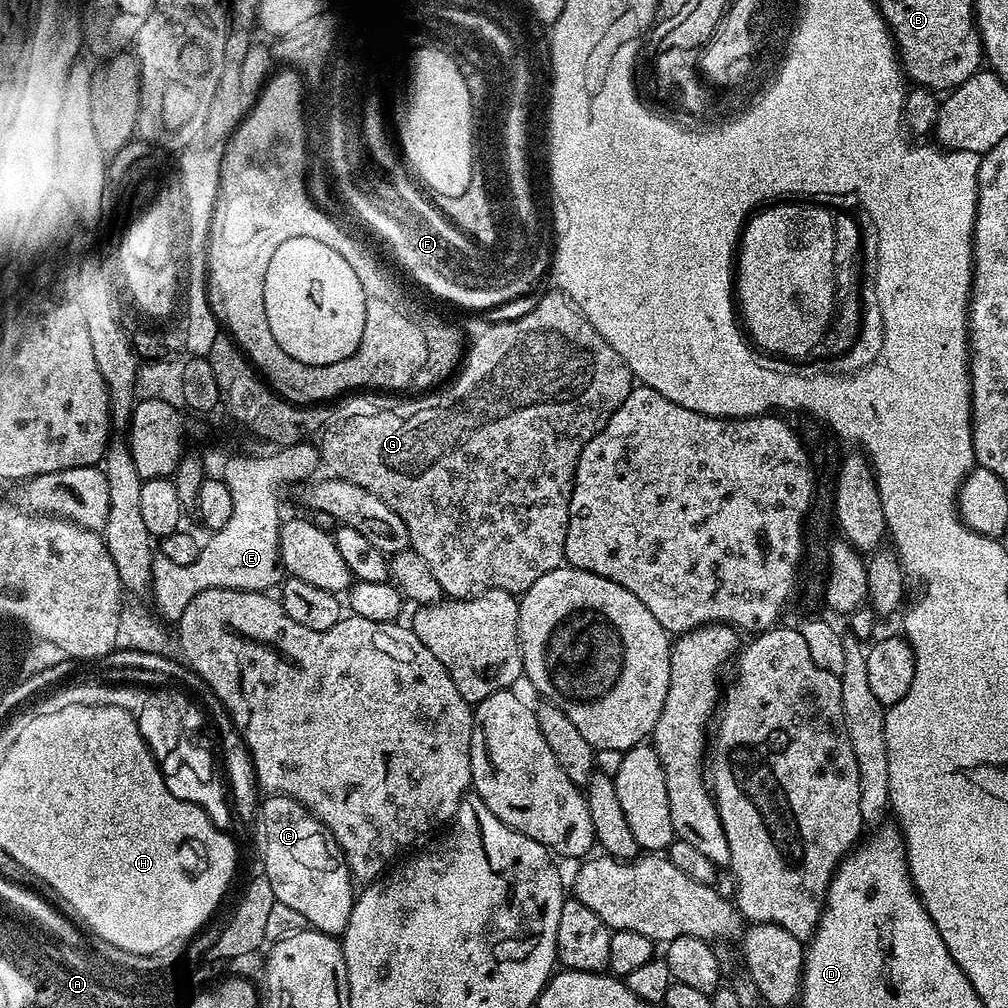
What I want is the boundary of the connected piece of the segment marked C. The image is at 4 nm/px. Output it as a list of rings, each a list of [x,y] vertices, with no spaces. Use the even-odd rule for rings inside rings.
[[[269,795],[262,804],[262,829],[264,828],[264,870],[263,875],[268,878],[271,889],[274,890],[274,898],[277,904],[282,906],[291,906],[293,910],[298,910],[298,914],[302,914],[302,918],[306,918],[309,929],[324,932],[327,936],[339,937],[346,930],[346,926],[350,922],[350,914],[356,907],[357,893],[352,892],[352,884],[354,885],[354,877],[351,869],[348,868],[348,859],[344,856],[343,850],[338,842],[332,837],[332,831],[325,826],[315,814],[306,806],[302,806],[294,798],[289,796],[273,796]]]

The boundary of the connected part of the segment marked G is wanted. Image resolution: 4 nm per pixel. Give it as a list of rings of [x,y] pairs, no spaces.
[[[559,290],[551,291],[552,292],[546,293],[529,312],[524,312],[521,316],[514,317],[513,320],[510,320],[510,318],[500,318],[500,328],[492,328],[492,332],[488,332],[488,336],[484,336],[484,340],[480,340],[480,344],[476,344],[476,348],[468,348],[462,360],[462,367],[458,372],[458,376],[461,376],[464,380],[453,379],[443,390],[436,390],[431,394],[421,395],[424,396],[421,400],[399,400],[399,398],[396,397],[399,395],[396,394],[369,395],[372,397],[370,397],[365,404],[358,405],[356,413],[354,413],[353,416],[345,415],[343,419],[341,419],[338,427],[333,431],[337,432],[328,440],[328,452],[326,448],[327,467],[329,464],[329,466],[336,471],[333,473],[335,473],[339,479],[354,482],[354,486],[362,486],[362,490],[370,490],[370,494],[378,494],[378,498],[382,498],[382,502],[386,502],[386,506],[390,506],[390,510],[394,510],[394,514],[398,514],[398,518],[402,518],[402,522],[406,522],[410,548],[417,552],[423,561],[430,566],[434,572],[434,577],[438,578],[438,582],[441,583],[445,597],[467,598],[473,594],[483,594],[487,592],[489,588],[506,590],[513,594],[523,594],[527,588],[534,586],[534,582],[538,582],[538,578],[542,578],[542,574],[550,574],[550,570],[561,567],[561,565],[565,563],[564,547],[566,546],[566,532],[568,530],[568,523],[570,522],[570,498],[572,497],[572,483],[576,477],[578,458],[582,454],[586,442],[590,442],[590,438],[594,438],[594,434],[598,434],[604,429],[606,422],[610,422],[614,410],[618,410],[618,406],[622,406],[622,402],[626,402],[626,398],[632,393],[634,377],[630,366],[626,366],[622,354],[618,354],[618,350],[614,350],[614,346],[610,346],[610,342],[606,342],[606,338],[602,338],[602,334],[598,334],[598,330],[594,330],[594,326],[588,321],[587,315],[567,294]]]

